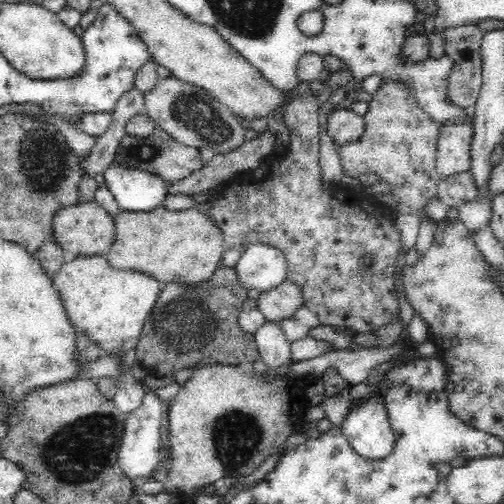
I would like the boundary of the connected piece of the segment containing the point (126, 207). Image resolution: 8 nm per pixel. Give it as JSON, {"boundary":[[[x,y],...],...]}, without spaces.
{"boundary":[[[115,158],[104,169],[105,184],[121,211],[150,212],[167,204],[166,183],[157,175],[120,165]]]}

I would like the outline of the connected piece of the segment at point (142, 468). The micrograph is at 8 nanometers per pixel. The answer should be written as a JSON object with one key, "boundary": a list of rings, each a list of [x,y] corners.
{"boundary":[[[145,393],[141,405],[125,415],[124,432],[121,444],[117,448],[117,463],[123,473],[133,478],[152,479],[153,474],[162,463],[160,458],[160,422],[162,422],[162,407],[158,395]]]}

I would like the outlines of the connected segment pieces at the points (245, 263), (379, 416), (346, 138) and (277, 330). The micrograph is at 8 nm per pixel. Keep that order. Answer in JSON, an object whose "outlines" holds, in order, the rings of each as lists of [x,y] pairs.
{"outlines":[[[[252,244],[235,264],[236,275],[247,290],[266,292],[286,281],[286,259],[270,244]]],[[[380,396],[356,404],[340,426],[349,447],[360,456],[381,459],[392,453],[395,436],[388,418],[387,405]]],[[[334,109],[327,116],[326,132],[336,147],[356,142],[364,134],[363,116],[352,109]]],[[[266,321],[253,337],[257,344],[259,358],[268,368],[274,370],[291,359],[291,342],[285,337],[278,323]]]]}

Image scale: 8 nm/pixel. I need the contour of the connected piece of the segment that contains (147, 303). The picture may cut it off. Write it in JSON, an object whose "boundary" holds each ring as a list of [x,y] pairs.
{"boundary":[[[100,254],[63,263],[52,283],[60,293],[75,332],[82,331],[96,341],[102,355],[135,348],[162,289],[162,284],[151,274],[114,268],[107,255]]]}

